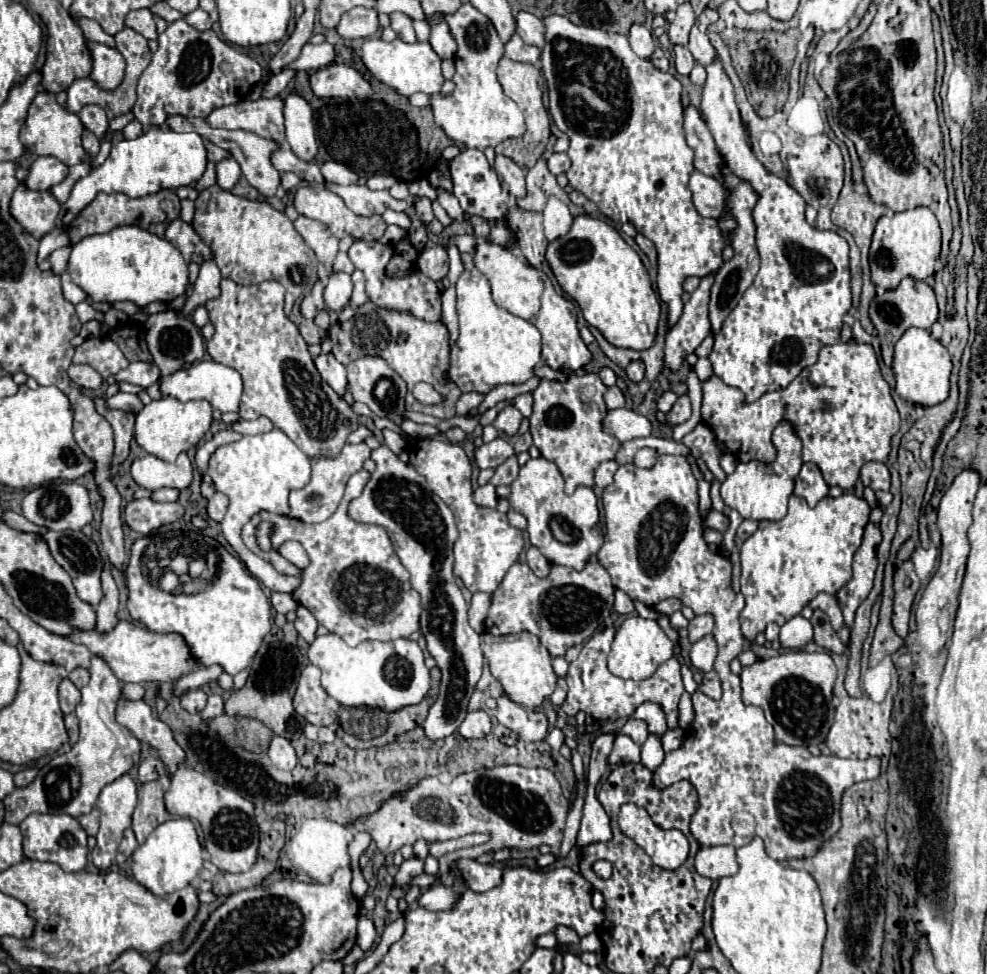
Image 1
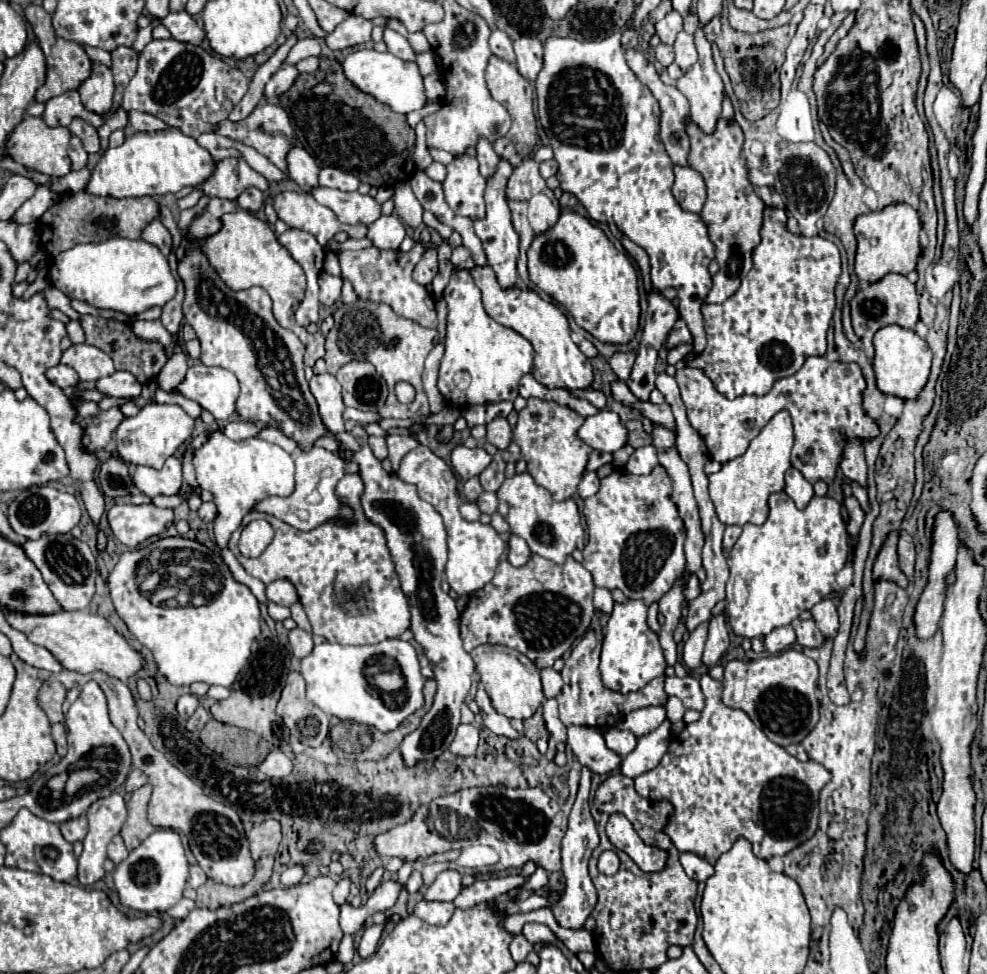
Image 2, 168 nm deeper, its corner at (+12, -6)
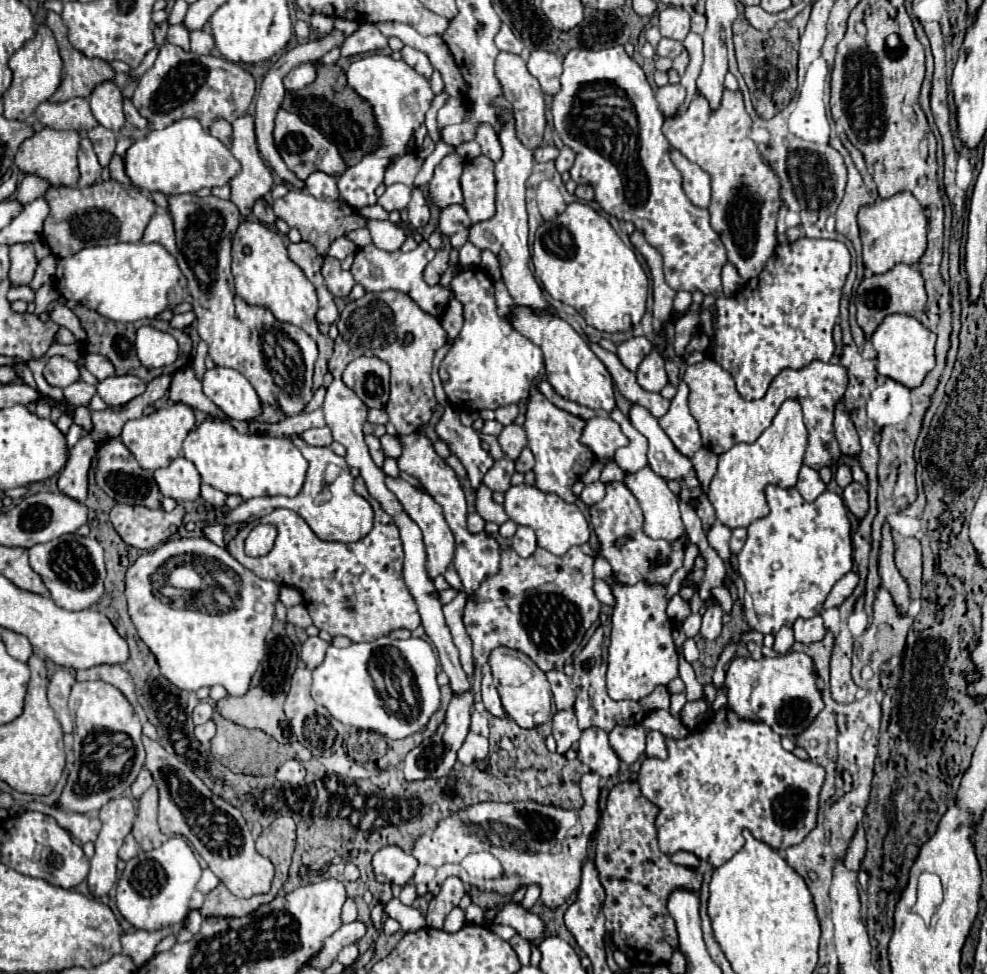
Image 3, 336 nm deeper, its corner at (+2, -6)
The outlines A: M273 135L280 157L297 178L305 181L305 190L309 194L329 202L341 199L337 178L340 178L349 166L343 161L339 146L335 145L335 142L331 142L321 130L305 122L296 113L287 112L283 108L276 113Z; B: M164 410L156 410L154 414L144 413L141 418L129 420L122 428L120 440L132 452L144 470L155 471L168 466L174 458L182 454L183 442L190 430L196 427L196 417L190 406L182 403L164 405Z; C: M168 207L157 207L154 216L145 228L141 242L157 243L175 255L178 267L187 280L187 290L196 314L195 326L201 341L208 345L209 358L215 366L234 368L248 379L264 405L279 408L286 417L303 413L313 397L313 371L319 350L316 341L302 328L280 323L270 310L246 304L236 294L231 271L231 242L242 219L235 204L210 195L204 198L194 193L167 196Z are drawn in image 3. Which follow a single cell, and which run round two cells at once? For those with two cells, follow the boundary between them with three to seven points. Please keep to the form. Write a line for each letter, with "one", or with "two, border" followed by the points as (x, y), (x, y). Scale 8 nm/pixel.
A: two, border (336, 179), (329, 173), (315, 170), (305, 181)
B: one
C: two, border (167, 208), (173, 223), (176, 245), (175, 255)

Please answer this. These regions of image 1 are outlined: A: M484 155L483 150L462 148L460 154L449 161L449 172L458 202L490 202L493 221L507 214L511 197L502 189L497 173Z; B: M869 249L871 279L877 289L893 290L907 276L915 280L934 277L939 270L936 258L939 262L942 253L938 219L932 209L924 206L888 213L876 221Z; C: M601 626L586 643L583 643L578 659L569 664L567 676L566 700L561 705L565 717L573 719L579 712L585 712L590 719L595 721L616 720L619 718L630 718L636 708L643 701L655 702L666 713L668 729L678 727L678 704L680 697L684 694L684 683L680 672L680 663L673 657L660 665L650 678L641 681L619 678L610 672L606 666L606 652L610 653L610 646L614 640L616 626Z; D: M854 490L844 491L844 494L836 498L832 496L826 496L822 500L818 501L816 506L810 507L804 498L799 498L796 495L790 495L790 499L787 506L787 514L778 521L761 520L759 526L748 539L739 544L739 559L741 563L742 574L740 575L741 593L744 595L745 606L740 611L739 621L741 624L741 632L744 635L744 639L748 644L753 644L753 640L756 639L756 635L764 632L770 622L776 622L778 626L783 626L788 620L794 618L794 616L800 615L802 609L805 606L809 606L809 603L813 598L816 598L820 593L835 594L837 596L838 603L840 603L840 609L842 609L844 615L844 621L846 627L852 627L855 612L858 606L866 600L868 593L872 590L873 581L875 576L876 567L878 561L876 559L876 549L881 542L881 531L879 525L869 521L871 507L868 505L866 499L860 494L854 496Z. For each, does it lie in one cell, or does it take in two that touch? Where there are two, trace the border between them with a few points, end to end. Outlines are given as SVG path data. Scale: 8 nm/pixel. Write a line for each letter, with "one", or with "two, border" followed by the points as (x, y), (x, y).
A: one
B: one
C: one
D: two, border (868, 520), (863, 527), (859, 546), (852, 558), (852, 576), (836, 594)

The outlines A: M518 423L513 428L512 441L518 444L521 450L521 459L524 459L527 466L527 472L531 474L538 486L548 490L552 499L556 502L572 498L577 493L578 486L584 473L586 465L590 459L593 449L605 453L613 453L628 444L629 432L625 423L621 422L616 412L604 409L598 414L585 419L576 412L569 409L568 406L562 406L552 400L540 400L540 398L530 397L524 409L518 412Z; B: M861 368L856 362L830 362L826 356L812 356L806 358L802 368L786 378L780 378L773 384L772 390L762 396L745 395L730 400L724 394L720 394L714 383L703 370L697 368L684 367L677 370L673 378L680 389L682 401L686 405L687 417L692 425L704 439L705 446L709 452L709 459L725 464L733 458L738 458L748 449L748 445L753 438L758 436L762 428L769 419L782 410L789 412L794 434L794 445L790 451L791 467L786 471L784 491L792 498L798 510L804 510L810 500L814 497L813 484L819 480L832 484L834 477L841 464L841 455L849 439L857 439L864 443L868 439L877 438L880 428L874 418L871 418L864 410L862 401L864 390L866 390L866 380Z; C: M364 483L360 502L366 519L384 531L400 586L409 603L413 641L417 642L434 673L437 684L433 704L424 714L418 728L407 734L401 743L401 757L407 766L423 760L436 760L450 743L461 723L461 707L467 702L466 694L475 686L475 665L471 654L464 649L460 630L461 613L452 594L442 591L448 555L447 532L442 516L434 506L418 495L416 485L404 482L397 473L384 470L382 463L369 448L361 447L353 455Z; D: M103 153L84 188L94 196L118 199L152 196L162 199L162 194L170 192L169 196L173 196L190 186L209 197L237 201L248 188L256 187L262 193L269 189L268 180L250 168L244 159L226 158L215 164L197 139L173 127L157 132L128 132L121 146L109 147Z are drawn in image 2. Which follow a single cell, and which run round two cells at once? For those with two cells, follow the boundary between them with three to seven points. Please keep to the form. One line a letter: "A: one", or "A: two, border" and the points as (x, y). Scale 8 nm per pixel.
A: two, border (585, 419), (577, 429), (577, 436), (592, 449)
B: two, border (791, 467), (795, 467), (812, 485)
C: one
D: two, border (215, 164), (209, 176), (194, 187)

